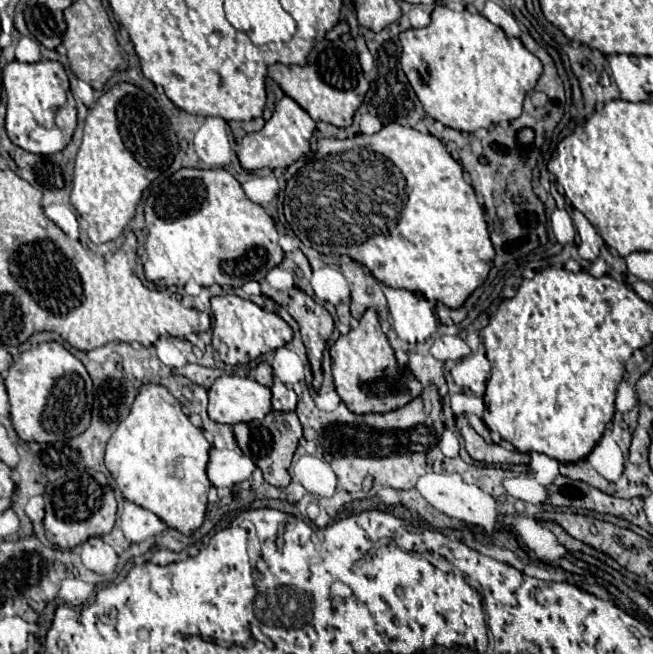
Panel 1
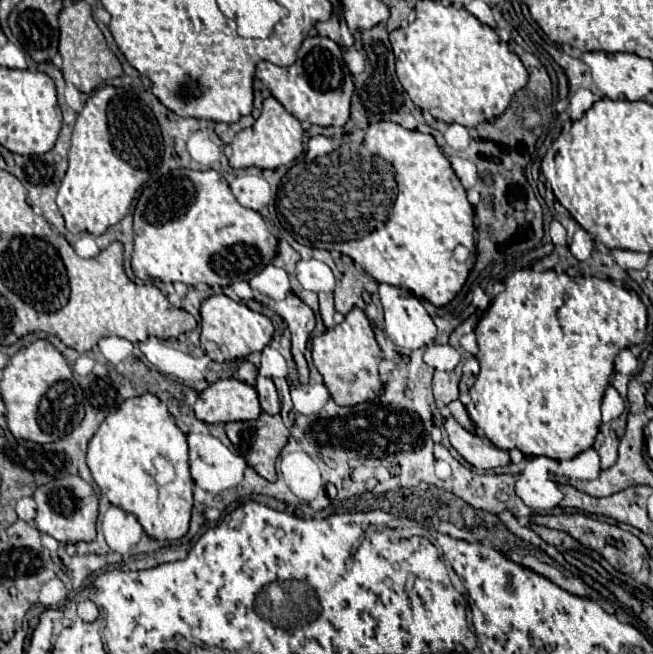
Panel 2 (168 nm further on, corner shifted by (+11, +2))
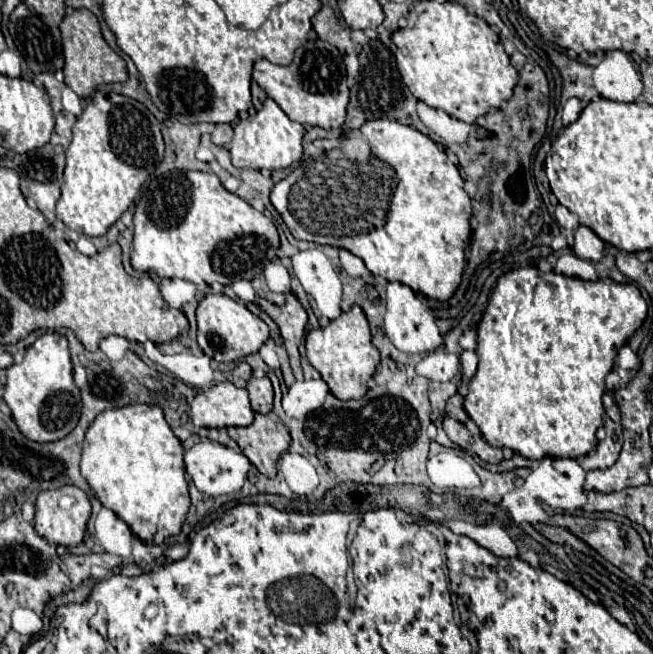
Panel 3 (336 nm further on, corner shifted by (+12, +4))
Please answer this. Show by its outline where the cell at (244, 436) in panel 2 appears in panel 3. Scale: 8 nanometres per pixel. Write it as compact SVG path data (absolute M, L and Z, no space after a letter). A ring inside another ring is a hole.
M256 413L254 423L248 427L228 427L228 435L238 443L250 463L266 477L276 477L276 461L290 447L290 435L276 413Z

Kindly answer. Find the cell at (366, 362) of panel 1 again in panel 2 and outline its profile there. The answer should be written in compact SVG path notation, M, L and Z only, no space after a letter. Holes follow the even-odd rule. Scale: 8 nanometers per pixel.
M353 307L345 315L343 323L315 337L311 341L311 355L313 355L313 365L323 375L325 387L329 389L337 405L357 405L369 399L377 399L377 395L381 395L383 383L379 381L377 373L377 367L381 363L381 349L375 341L369 319L359 307Z

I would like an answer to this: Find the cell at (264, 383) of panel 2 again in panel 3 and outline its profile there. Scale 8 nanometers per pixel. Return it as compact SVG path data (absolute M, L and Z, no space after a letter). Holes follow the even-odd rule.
M252 377L248 381L248 393L250 393L250 403L256 413L270 413L272 411L272 383L268 377Z

